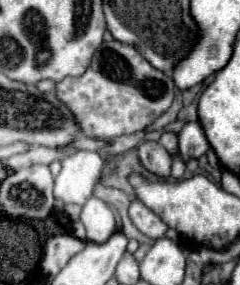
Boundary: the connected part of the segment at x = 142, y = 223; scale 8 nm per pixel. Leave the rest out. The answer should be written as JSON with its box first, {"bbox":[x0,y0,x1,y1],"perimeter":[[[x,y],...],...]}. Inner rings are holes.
{"bbox":[130,200,168,240],"perimeter":[[[134,200],[134,202],[130,204],[130,220],[134,222],[134,226],[136,226],[142,234],[146,234],[146,236],[150,236],[150,238],[154,238],[154,240],[162,238],[164,232],[168,230],[168,226],[166,226],[150,208],[146,208],[140,200]]]}

